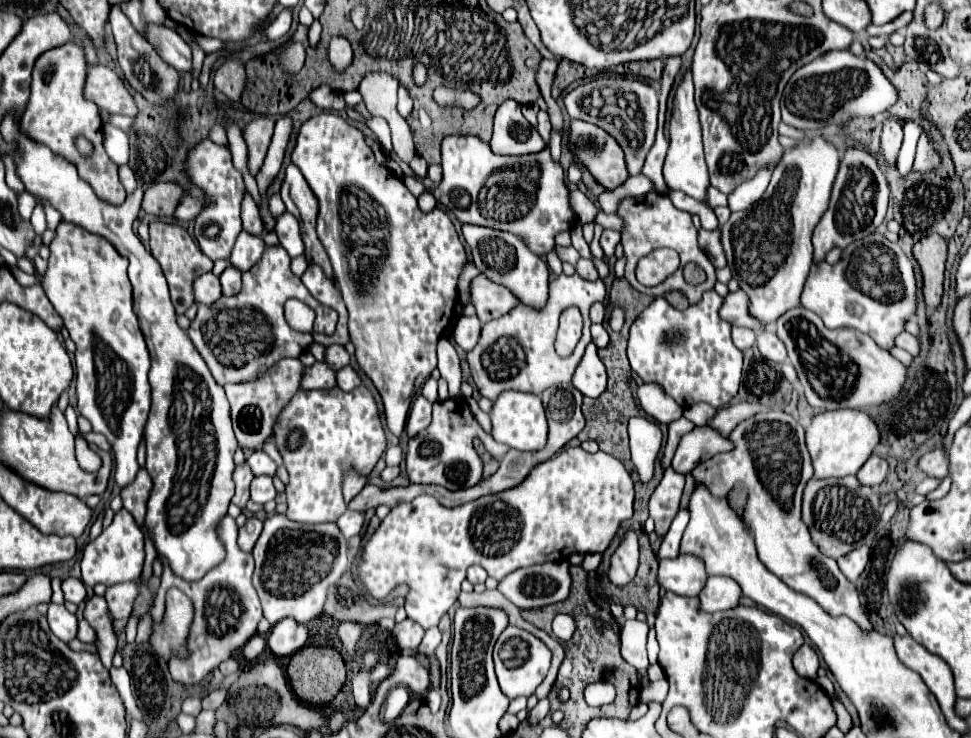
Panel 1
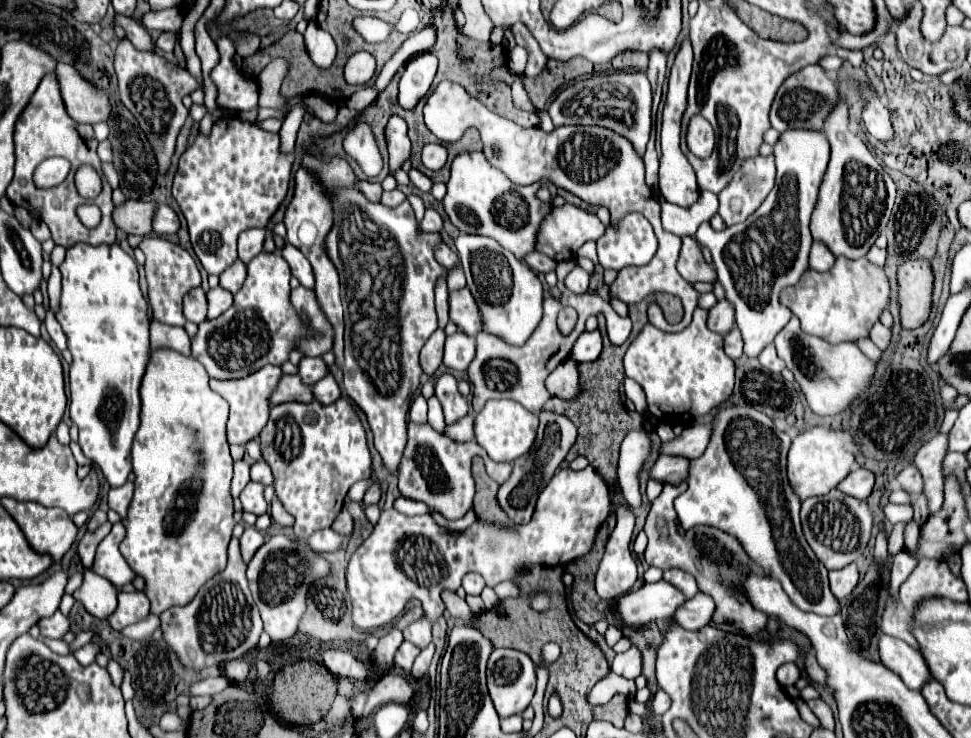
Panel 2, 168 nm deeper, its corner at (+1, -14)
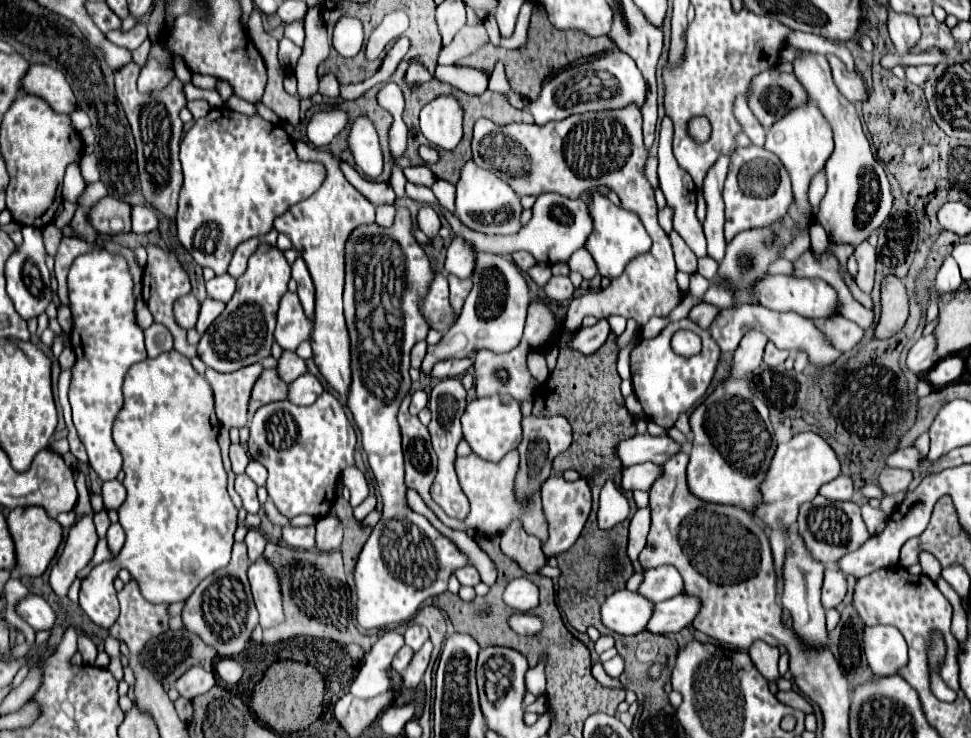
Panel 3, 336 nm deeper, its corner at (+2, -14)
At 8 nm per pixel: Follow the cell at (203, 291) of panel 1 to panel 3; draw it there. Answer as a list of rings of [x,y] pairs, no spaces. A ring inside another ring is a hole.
[[[186,294],[182,296],[180,300],[176,300],[174,304],[174,316],[176,316],[176,322],[190,330],[196,326],[196,320],[198,320],[198,310],[200,310],[200,302],[194,294]]]

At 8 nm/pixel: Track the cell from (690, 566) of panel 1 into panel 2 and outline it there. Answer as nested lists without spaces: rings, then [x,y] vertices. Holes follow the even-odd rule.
[[[659,580],[617,598],[615,612],[625,626],[639,628],[649,622],[667,620],[677,610],[677,604],[683,604],[681,592]]]

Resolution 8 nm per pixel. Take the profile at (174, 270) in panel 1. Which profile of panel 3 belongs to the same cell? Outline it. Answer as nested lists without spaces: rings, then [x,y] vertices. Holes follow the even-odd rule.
[[[148,244],[148,246],[146,246],[146,252],[148,252],[148,262],[146,262],[146,266],[144,266],[144,276],[142,276],[142,298],[146,300],[146,304],[148,304],[148,308],[150,308],[152,316],[154,316],[154,322],[164,324],[164,326],[172,332],[172,336],[174,336],[174,348],[176,348],[180,354],[192,358],[192,356],[196,356],[196,348],[194,348],[192,344],[188,344],[188,340],[186,340],[186,330],[180,328],[180,326],[176,326],[176,318],[174,318],[174,312],[172,312],[174,302],[176,302],[180,296],[184,296],[184,294],[188,294],[188,292],[192,290],[190,276],[188,276],[188,272],[184,270],[182,262],[178,260],[178,256],[176,256],[174,252],[164,250],[164,248],[156,246],[156,244]]]

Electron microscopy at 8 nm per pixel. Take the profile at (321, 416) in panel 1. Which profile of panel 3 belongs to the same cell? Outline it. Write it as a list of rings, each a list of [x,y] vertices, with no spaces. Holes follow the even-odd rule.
[[[324,392],[310,406],[296,406],[288,400],[266,404],[252,416],[248,428],[248,452],[266,466],[266,490],[278,512],[288,518],[308,514],[318,520],[326,516],[334,504],[332,494],[336,494],[344,468],[356,466],[356,432],[344,412],[344,404],[330,392]]]

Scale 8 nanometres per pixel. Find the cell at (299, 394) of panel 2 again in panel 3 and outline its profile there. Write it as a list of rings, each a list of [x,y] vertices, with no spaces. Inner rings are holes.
[[[264,370],[262,376],[258,378],[258,382],[254,384],[248,412],[252,416],[264,404],[278,402],[278,400],[288,400],[288,384],[284,384],[284,380],[280,380],[276,370]]]

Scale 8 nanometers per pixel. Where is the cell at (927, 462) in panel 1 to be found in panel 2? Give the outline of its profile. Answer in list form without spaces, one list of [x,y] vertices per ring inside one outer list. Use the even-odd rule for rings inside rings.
[[[907,466],[903,468],[899,474],[897,474],[897,482],[901,484],[901,488],[909,494],[921,494],[923,490],[923,480],[921,480],[921,474],[915,466]]]

